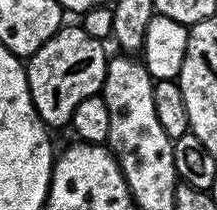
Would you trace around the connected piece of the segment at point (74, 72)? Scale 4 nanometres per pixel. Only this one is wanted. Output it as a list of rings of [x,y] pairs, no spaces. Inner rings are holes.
[[[81,24],[69,25],[58,29],[56,35],[25,62],[30,98],[47,127],[69,126],[76,106],[84,103],[84,99],[101,94],[106,74],[106,45],[88,35]]]

